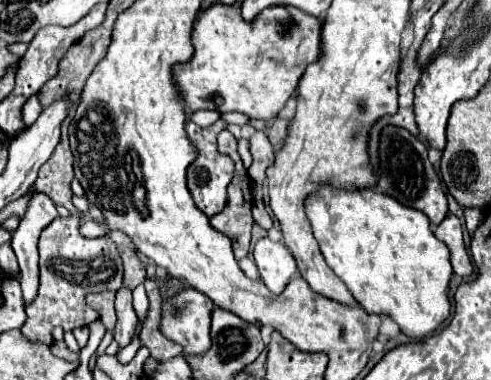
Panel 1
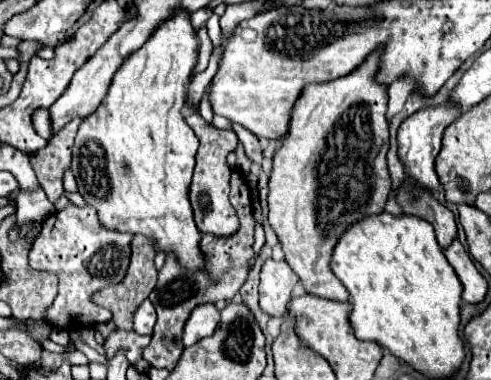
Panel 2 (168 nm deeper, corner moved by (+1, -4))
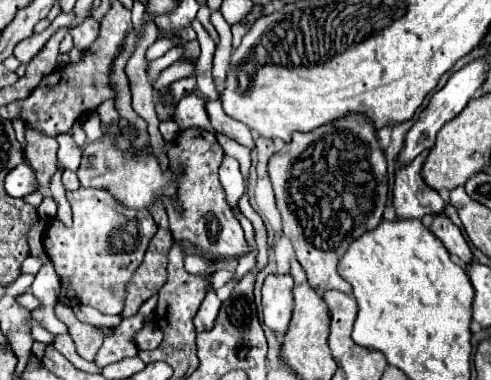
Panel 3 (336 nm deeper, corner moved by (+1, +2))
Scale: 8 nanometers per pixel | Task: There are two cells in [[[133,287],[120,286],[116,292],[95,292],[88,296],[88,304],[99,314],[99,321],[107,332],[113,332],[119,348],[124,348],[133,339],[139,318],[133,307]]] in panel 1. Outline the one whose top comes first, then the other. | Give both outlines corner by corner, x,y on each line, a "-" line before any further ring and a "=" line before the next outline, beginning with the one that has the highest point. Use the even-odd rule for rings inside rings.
120,286
115,292
115,313
117,323
114,328
113,336
119,348
124,348
133,339
133,333
139,318
133,307
133,287
=
95,292
88,296
88,304
99,314
99,321
107,332
114,332
117,323
115,313
115,292

